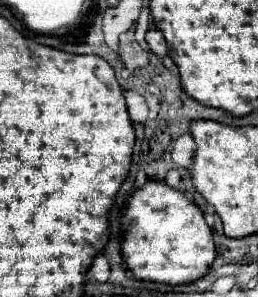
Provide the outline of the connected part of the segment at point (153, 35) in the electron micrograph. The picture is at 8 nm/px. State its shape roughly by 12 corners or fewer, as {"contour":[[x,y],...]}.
{"contour":[[149,29],[147,43],[157,57],[167,55],[167,43],[157,29]]}

